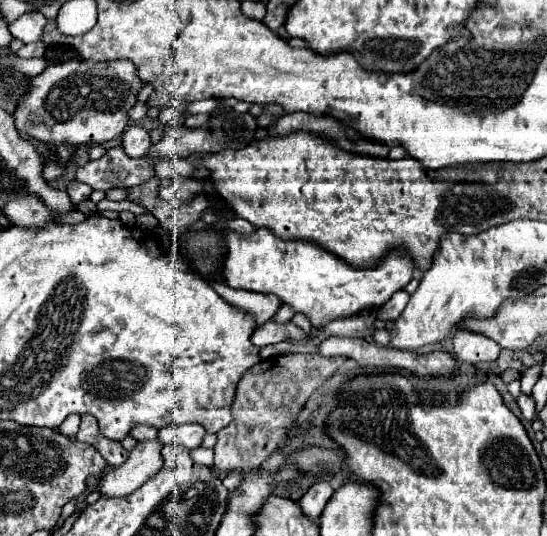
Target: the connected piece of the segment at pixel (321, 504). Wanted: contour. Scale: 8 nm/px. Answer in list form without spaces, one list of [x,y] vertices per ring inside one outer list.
[[[319,482],[319,484],[313,484],[299,500],[299,506],[303,510],[303,514],[309,518],[309,520],[317,520],[327,504],[327,500],[331,498],[333,494],[333,488],[327,484],[327,482]]]

